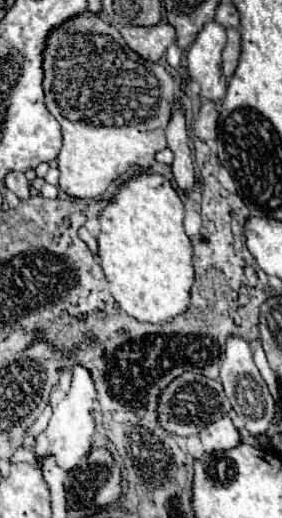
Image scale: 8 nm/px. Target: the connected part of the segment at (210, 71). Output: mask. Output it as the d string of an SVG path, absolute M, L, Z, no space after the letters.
M208 22L188 48L188 76L200 84L200 96L222 100L226 82L222 78L222 50L226 46L226 28L218 22Z

